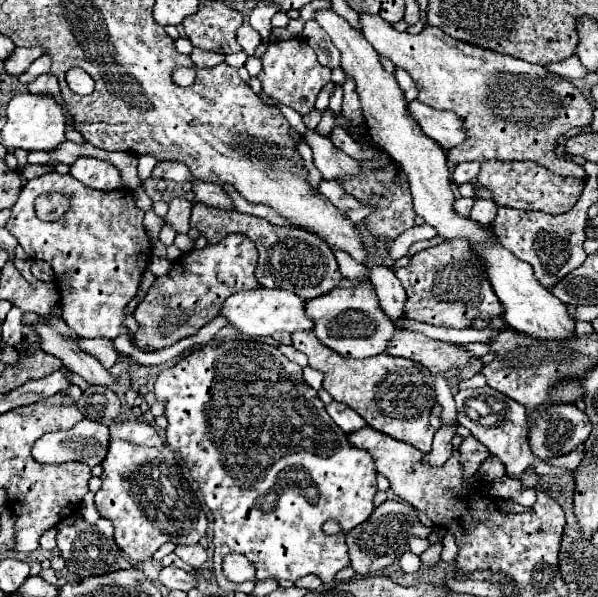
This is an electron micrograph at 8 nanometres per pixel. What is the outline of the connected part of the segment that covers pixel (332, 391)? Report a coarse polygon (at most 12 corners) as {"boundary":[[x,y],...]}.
{"boundary":[[292,344],[322,388],[378,432],[430,452],[436,394],[422,364]]}

